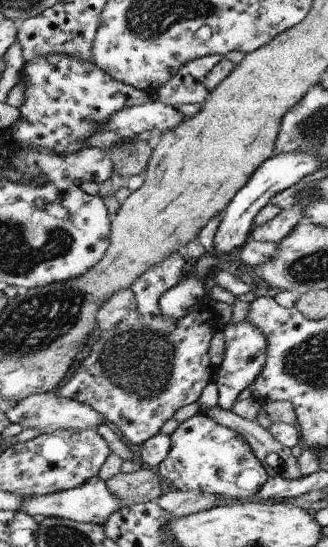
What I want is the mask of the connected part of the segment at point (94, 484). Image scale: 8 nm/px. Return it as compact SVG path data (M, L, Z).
M95 476L87 479L87 481L83 481L81 485L68 490L41 496L25 496L23 503L19 505L17 511L21 511L21 513L30 515L38 520L56 517L76 521L77 523L99 524L105 523L107 517L109 517L111 513L119 511L119 508L121 508L121 501L109 491L109 488L101 478Z

